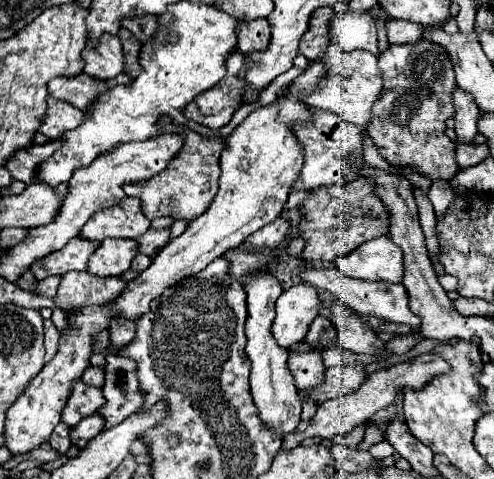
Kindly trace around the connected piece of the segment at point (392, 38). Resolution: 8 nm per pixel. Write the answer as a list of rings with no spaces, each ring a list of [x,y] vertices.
[[[390,20],[390,22],[386,22],[388,42],[392,46],[418,42],[422,38],[424,30],[426,30],[426,26],[418,26],[416,22],[406,22],[406,20]]]

